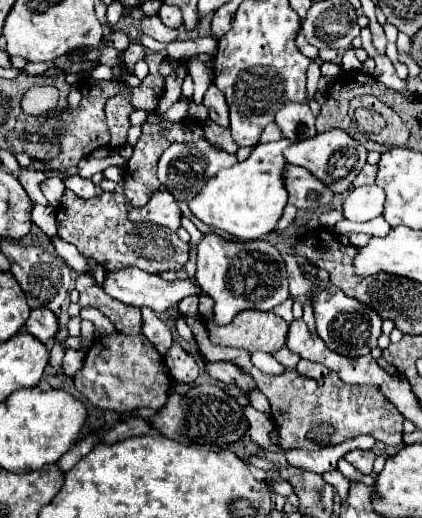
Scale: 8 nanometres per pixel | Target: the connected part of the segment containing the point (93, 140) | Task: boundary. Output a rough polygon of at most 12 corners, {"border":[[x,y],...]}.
{"border":[[82,79],[80,107],[50,115],[42,131],[62,151],[46,161],[70,171],[106,147],[104,103],[124,85]]}

